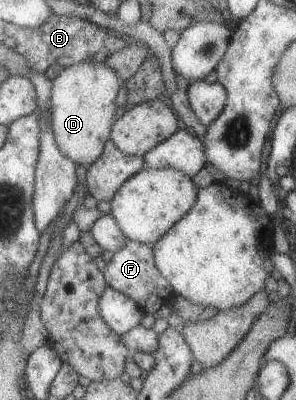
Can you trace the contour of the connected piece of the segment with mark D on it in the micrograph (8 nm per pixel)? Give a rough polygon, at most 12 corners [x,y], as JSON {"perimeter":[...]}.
{"perimeter":[[80,61],[51,82],[56,146],[87,169],[109,141],[122,86]]}

